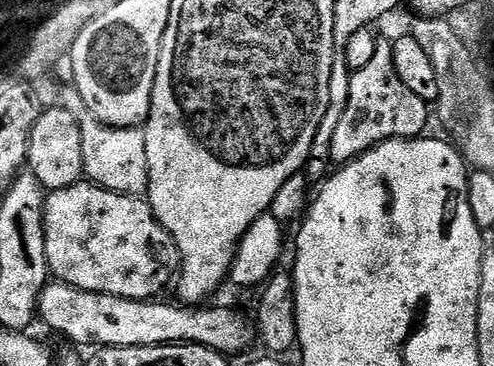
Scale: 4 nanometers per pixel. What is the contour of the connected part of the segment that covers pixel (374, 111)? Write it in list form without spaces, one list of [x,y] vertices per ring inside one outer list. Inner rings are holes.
[[[378,62],[370,63],[364,71],[352,74],[348,108],[340,127],[333,131],[331,139],[332,164],[346,165],[391,139],[417,139],[430,121],[429,104],[417,93],[409,93],[395,76],[394,70],[379,71]]]

